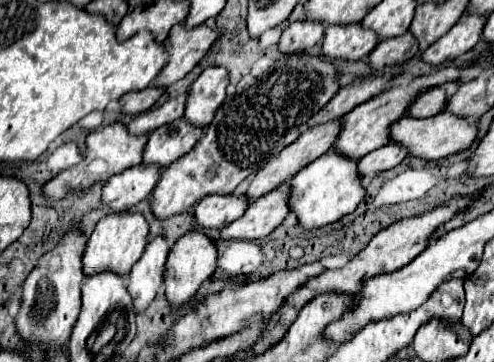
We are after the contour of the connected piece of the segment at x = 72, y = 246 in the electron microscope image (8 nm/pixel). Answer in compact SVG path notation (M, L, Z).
M70 232L58 248L46 252L28 278L22 284L22 308L16 318L16 328L20 336L28 342L46 342L46 344L66 344L72 332L74 322L80 314L80 286L84 282L82 272L82 254L86 248L86 236Z

